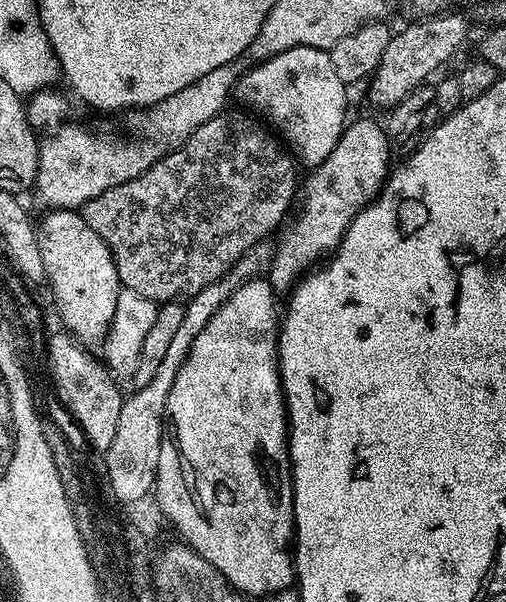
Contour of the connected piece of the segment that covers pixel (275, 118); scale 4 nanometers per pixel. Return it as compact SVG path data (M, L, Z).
M290 48L273 58L258 61L240 75L237 96L238 92L240 102L248 104L243 106L262 117L282 137L286 147L308 166L325 162L333 154L349 120L348 85L337 78L331 53L322 48Z

